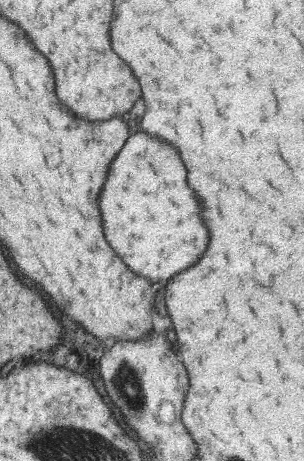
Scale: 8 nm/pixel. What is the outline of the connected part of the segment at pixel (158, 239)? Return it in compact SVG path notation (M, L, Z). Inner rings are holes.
M144 132L132 134L120 154L114 158L108 172L108 180L100 192L98 206L102 212L102 230L106 234L108 244L116 250L116 254L124 260L128 268L132 268L140 276L146 276L152 282L166 280L186 270L206 250L206 226L200 218L198 200L186 184L186 168L182 160L178 158L174 148L166 146L166 142L150 138Z

